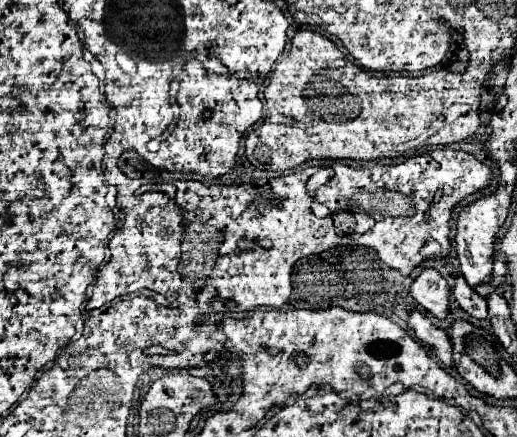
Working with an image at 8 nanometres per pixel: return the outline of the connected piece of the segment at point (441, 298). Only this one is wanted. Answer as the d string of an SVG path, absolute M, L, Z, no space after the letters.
M426 268L410 286L412 298L424 306L438 320L444 320L450 310L450 288L446 280L434 270Z

